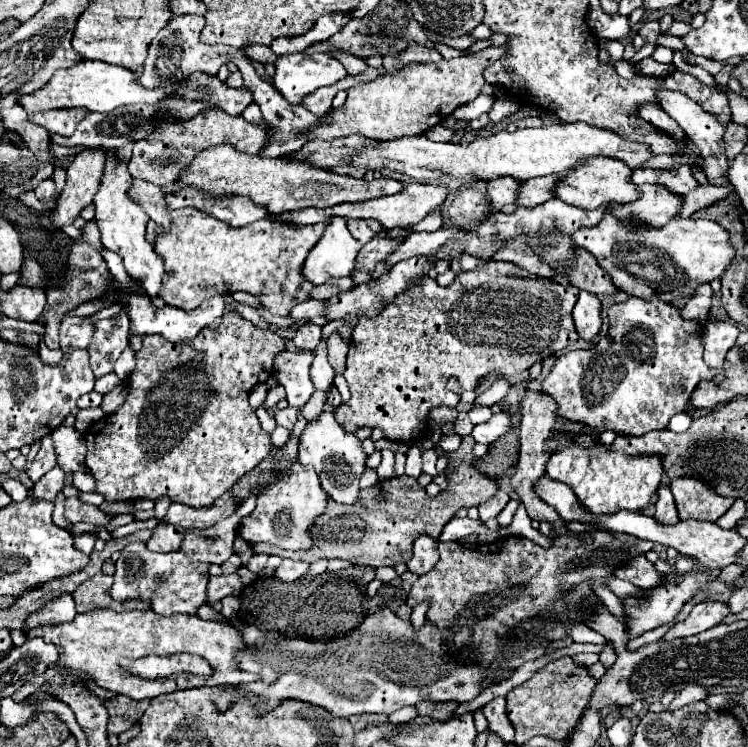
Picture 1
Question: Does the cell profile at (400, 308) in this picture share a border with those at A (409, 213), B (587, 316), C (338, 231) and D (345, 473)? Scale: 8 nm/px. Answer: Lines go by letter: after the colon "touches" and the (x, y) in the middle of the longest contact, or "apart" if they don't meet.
A: apart
B: touches (571, 315)
C: apart
D: touches (345, 429)

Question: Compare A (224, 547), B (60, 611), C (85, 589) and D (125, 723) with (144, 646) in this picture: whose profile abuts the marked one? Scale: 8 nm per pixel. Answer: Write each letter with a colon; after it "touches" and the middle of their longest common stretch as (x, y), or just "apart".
A: touches (170, 614)
B: touches (52, 623)
C: touches (112, 609)
D: touches (131, 697)

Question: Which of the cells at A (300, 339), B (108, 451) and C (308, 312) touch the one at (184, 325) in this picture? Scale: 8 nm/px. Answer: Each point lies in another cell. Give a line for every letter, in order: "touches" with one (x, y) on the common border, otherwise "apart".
A: apart
B: touches (190, 338)
C: apart

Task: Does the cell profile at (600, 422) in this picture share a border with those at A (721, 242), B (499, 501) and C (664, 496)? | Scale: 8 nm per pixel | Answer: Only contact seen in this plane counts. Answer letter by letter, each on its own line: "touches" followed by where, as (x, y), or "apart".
A: touches (652, 298)
B: apart
C: apart

